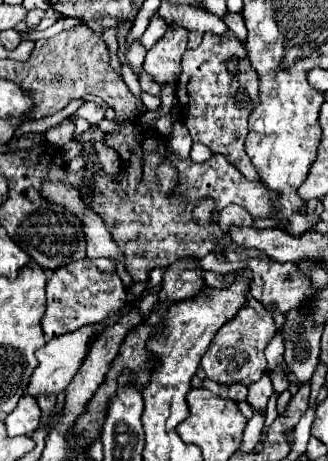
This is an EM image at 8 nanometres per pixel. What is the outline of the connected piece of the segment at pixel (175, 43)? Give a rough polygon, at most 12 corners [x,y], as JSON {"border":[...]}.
{"border":[[169,26],[143,68],[157,84],[177,82],[187,30]]}

